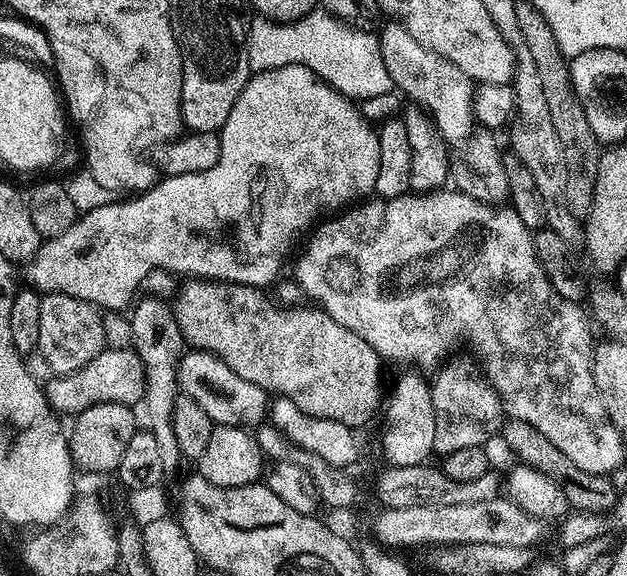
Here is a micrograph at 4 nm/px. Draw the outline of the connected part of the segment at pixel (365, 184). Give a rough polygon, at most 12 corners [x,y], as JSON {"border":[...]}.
{"border":[[304,65],[251,74],[204,173],[81,212],[33,290],[122,313],[157,267],[266,289],[378,185]]}

